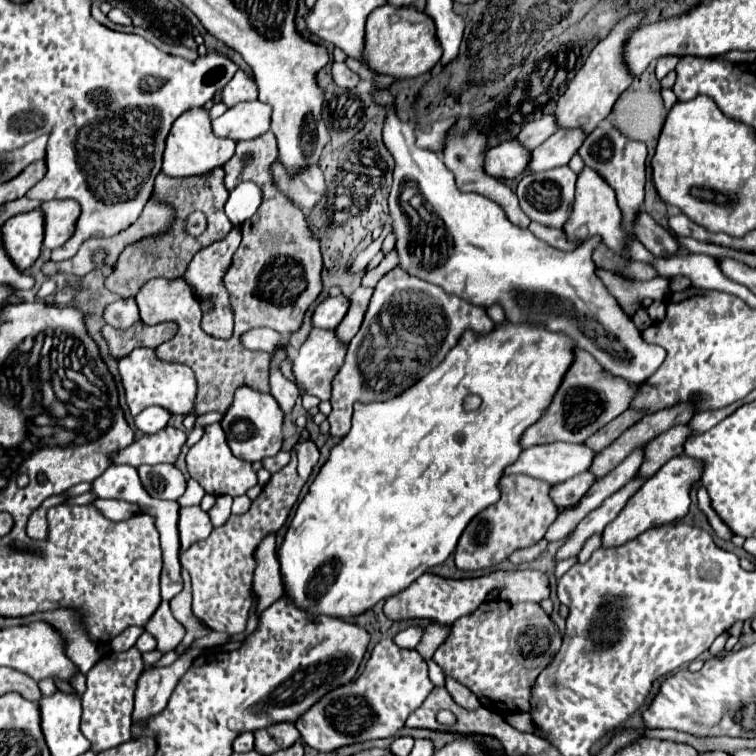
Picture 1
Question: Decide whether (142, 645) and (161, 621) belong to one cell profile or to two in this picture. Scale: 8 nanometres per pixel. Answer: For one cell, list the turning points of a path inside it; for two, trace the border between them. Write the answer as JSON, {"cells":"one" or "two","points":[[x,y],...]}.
{"cells":"two","points":[[144,631],[151,633],[155,637],[157,641],[157,648]]}

